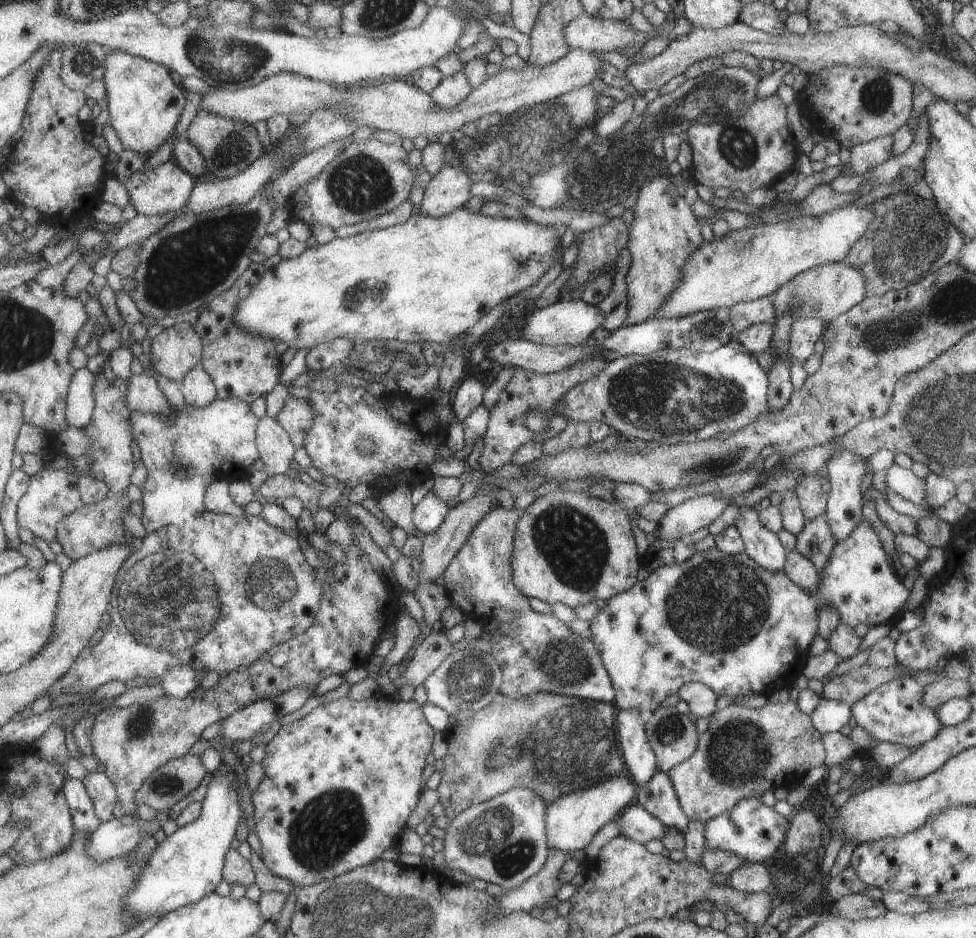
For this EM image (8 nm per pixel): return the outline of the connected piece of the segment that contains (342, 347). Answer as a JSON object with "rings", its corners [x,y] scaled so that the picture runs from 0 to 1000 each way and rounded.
{"rings":[[[345,360],[337,366],[319,370],[313,380],[313,391],[317,397],[325,397],[346,388],[351,382],[358,381],[362,365],[356,360]]]}

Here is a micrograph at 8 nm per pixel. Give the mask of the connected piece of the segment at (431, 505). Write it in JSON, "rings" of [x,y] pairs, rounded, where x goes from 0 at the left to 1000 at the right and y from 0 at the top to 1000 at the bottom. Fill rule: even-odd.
{"rings":[[[442,523],[422,542],[422,559],[432,571],[445,567],[460,548],[460,542],[456,534],[450,533]]]}

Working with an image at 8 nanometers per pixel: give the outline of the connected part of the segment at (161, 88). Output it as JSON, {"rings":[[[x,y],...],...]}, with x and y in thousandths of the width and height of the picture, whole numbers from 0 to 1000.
{"rings":[[[126,53],[113,55],[110,65],[110,106],[113,130],[127,158],[155,166],[179,144],[181,130],[192,111],[192,98],[184,85],[168,69]]]}

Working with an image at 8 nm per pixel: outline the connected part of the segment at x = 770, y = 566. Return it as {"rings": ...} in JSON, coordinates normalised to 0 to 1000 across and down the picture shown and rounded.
{"rings":[[[757,541],[750,560],[763,582],[765,591],[783,608],[800,610],[804,601],[805,588],[795,569],[782,563],[777,554],[777,546],[772,541]]]}

